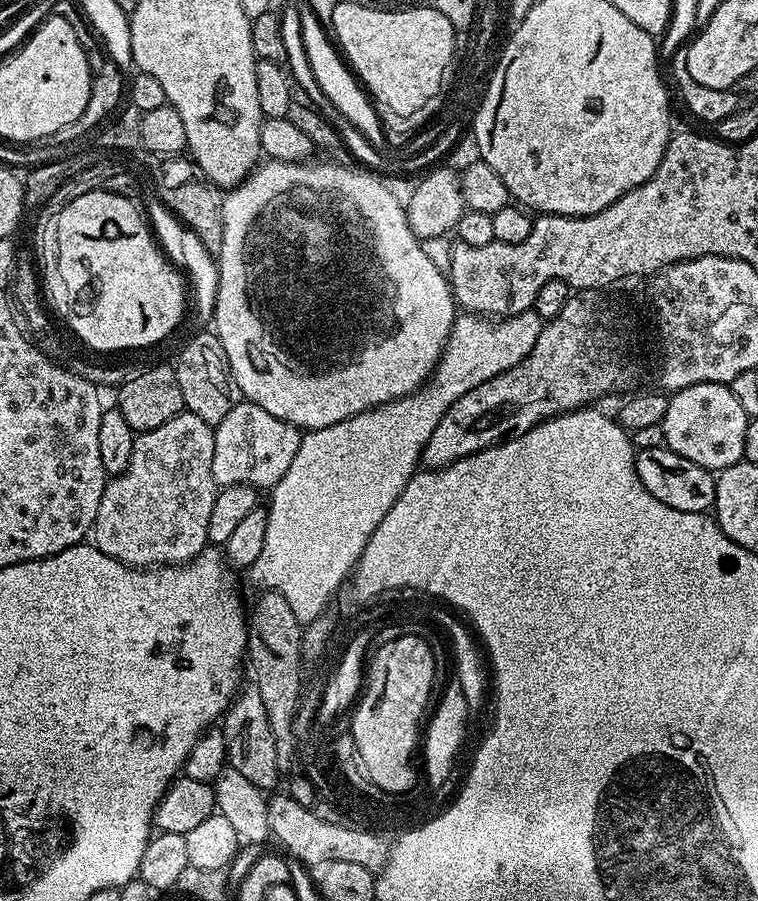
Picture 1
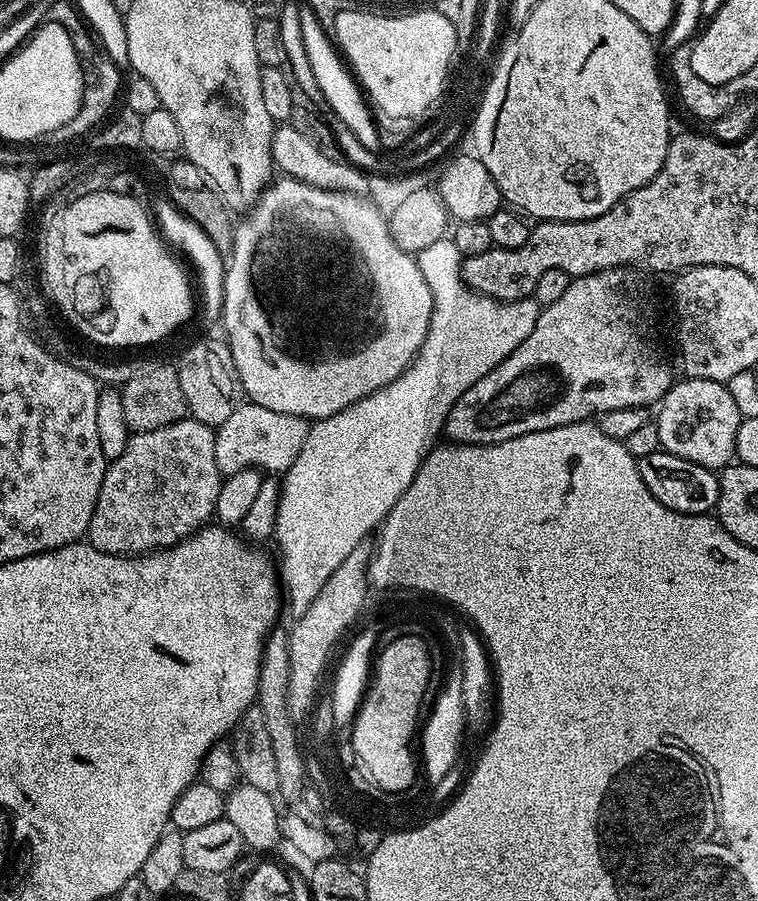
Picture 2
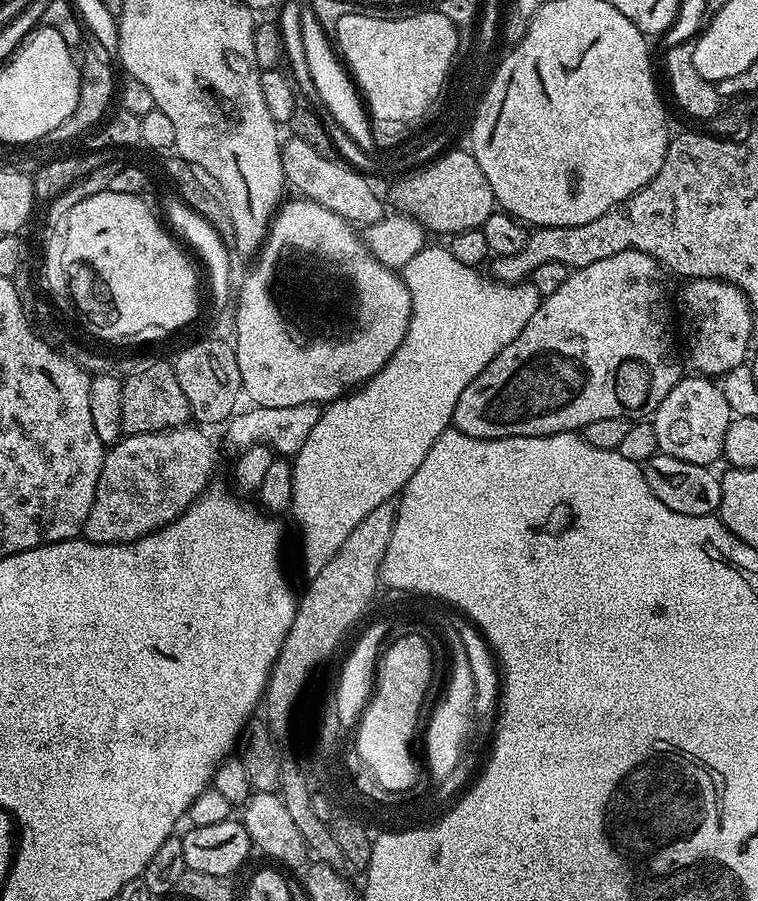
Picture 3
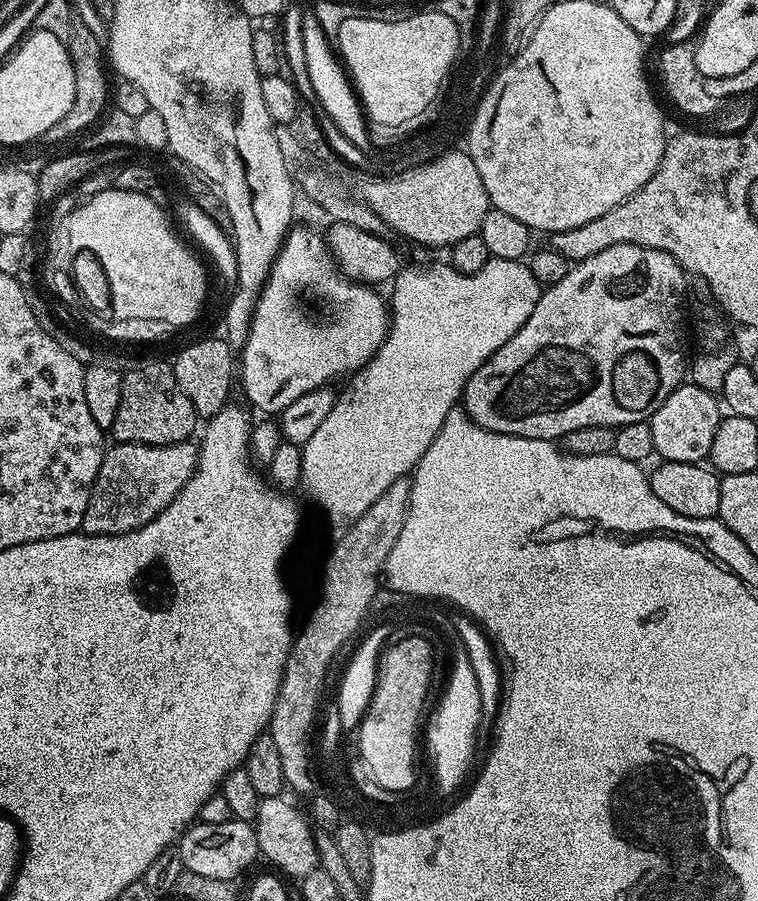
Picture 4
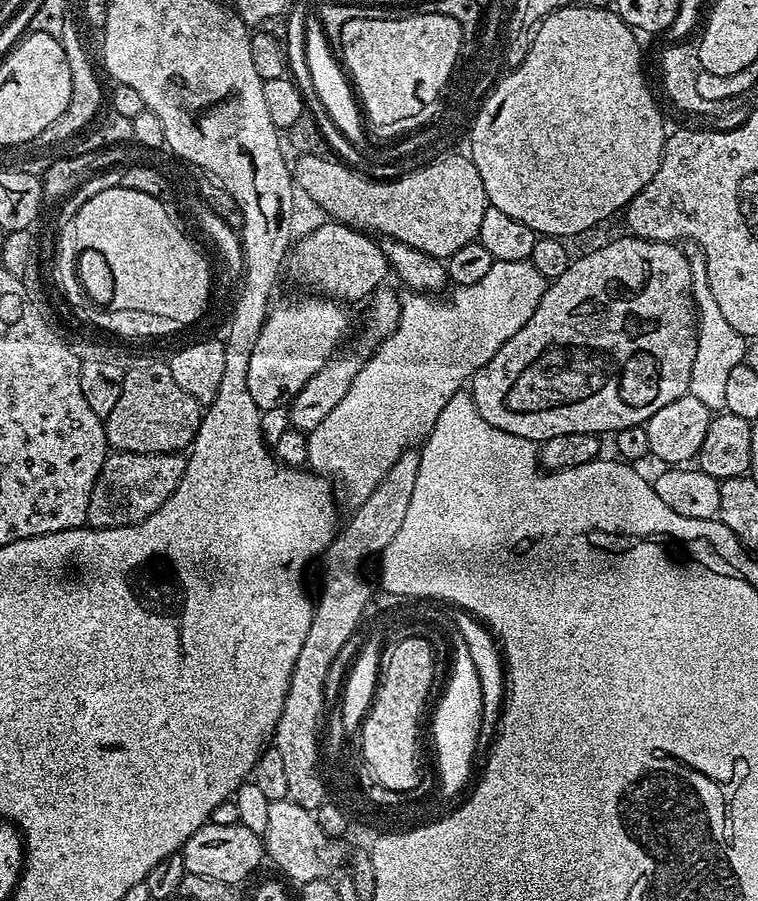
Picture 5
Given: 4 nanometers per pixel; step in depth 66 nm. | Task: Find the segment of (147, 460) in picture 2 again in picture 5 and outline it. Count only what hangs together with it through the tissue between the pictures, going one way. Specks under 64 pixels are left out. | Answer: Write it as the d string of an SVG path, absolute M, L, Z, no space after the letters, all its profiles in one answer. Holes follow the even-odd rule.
M113 451L104 459L102 470L94 482L94 490L90 490L87 525L96 529L121 528L144 521L161 508L170 494L174 494L185 470L185 457L174 452L138 454Z

